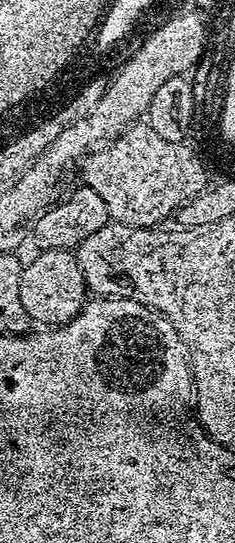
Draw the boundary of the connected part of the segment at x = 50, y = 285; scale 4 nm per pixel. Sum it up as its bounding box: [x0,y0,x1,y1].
[19,248,87,326]

